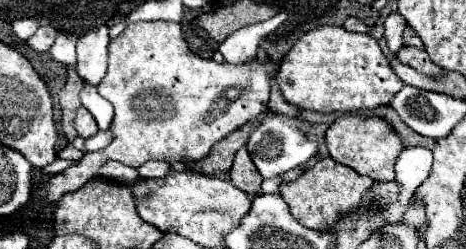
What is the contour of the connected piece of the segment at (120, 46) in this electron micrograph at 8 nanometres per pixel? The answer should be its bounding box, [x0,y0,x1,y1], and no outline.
[37,22,277,202]

